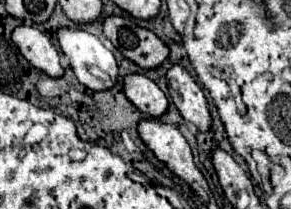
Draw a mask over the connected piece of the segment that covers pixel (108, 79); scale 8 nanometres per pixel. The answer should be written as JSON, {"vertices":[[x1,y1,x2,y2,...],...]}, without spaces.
{"vertices":[[65,28,57,30,61,52,69,58,77,80,91,90,109,90,117,80,117,62,111,50,87,30]]}

